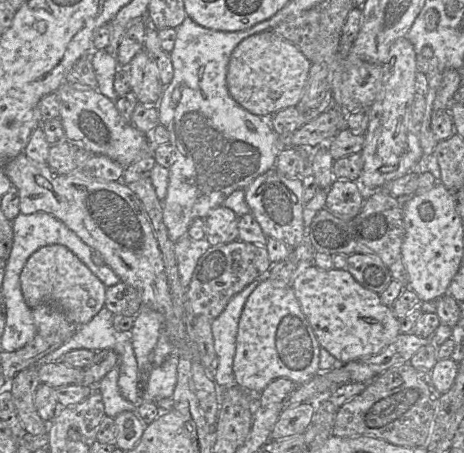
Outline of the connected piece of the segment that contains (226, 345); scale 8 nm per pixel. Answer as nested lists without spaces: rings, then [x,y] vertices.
[[[258,277],[233,296],[224,310],[211,321],[214,350],[216,353],[214,382],[219,388],[227,388],[235,384],[233,360],[240,317],[247,298],[263,277]]]

